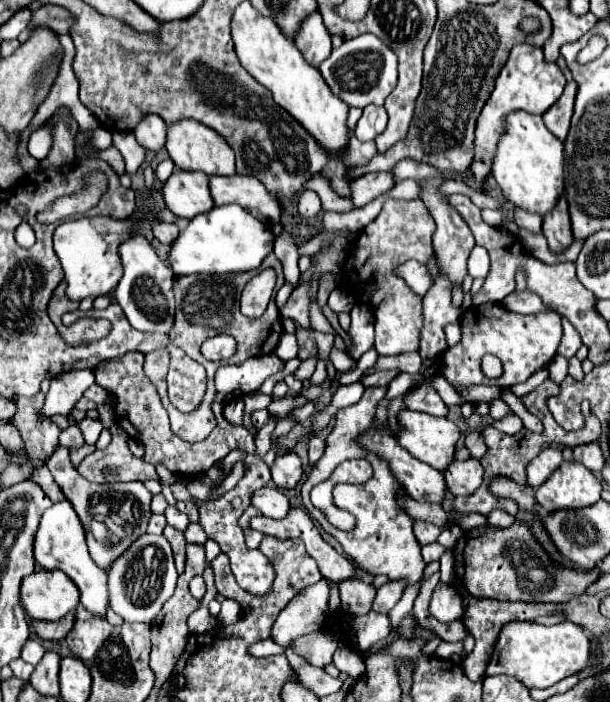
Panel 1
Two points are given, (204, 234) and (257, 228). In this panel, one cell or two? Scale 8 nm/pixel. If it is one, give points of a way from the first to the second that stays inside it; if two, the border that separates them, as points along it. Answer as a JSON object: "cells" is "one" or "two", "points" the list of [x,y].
{"cells":"one","points":[[230,242]]}

